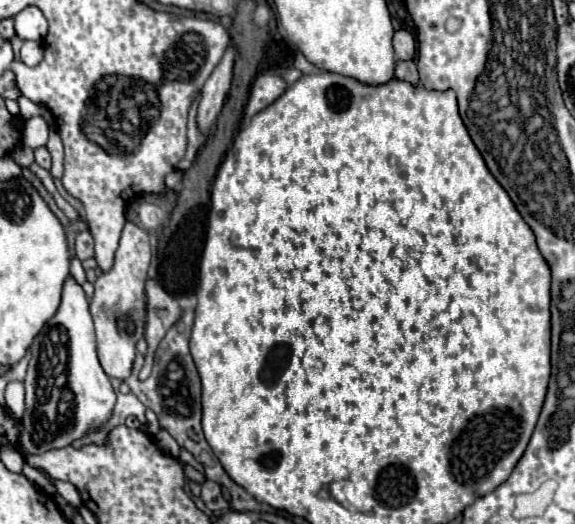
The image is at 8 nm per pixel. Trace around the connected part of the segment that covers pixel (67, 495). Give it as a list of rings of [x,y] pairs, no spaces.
[[[39,468],[39,472],[55,486],[55,492],[63,498],[63,500],[67,500],[71,506],[75,506],[75,508],[79,508],[81,506],[81,496],[79,496],[79,492],[77,492],[77,488],[73,486],[73,484],[69,484],[69,482],[61,482],[61,480],[53,480],[45,470],[41,470]]]

